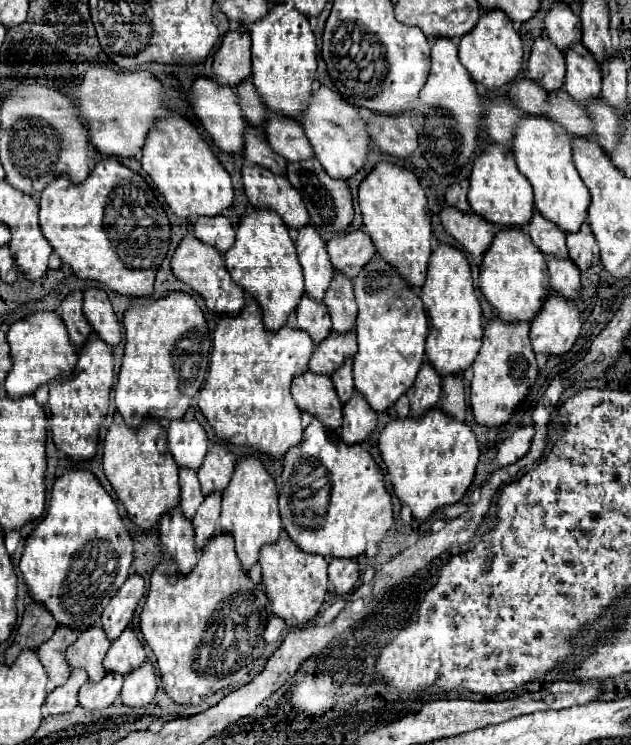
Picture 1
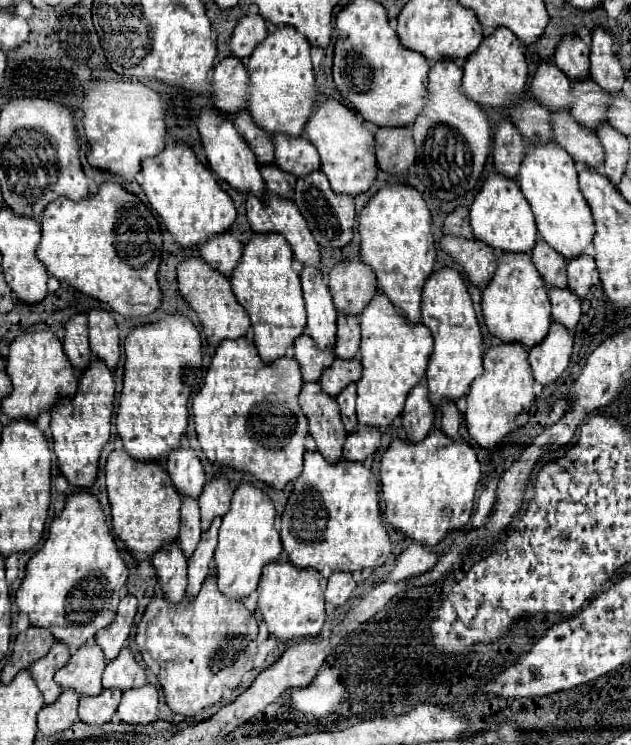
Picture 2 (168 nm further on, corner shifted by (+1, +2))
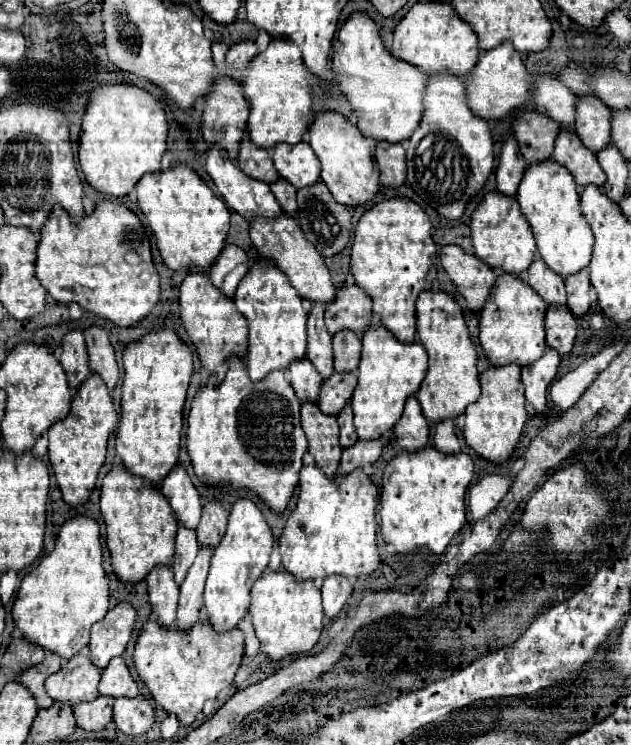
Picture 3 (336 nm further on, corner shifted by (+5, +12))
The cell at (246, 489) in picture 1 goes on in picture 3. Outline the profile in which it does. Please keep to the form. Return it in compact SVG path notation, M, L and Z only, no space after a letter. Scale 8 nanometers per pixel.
M240 498L230 510L228 530L212 554L210 574L204 590L204 612L214 632L228 632L230 628L236 628L238 622L246 616L250 606L250 588L268 566L272 546L274 538L262 512L250 498Z

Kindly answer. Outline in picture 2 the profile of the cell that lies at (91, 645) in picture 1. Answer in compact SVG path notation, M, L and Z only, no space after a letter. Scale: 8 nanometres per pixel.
M94 638L86 642L86 646L80 646L68 660L66 666L62 666L54 680L62 688L74 688L80 696L96 696L102 692L102 670L106 666L106 658L102 654L102 648Z

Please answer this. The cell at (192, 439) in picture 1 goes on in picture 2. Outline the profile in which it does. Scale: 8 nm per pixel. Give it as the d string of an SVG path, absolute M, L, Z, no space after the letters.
M192 448L172 450L166 458L166 470L180 494L198 498L206 482L206 472L196 450Z

